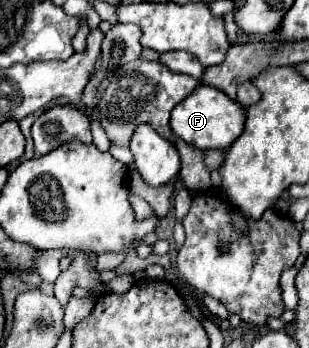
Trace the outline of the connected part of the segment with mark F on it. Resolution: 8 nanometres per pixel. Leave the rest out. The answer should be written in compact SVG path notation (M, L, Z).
M198 84L194 94L190 94L186 100L182 100L174 110L170 118L170 126L178 138L188 142L190 146L196 146L200 150L210 148L228 148L244 130L246 120L246 108L240 106L236 100L228 98L222 90L216 90L212 86Z

